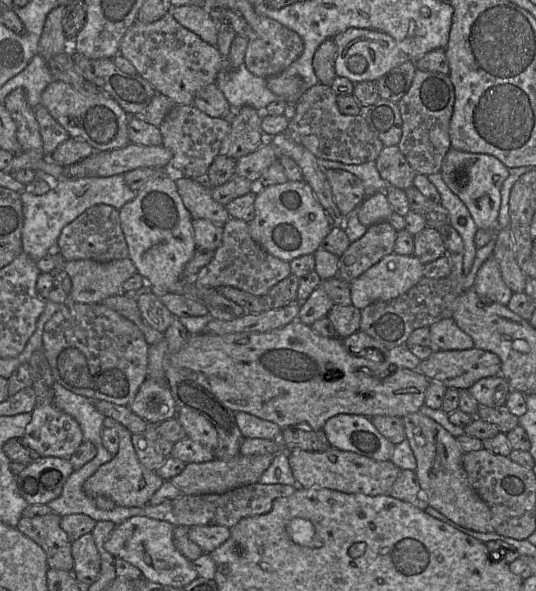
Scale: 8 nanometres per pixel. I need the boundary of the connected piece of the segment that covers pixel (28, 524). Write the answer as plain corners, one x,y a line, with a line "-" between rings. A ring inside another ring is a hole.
54,512
32,518
21,517
16,528
43,549
48,567
72,572
72,541
60,526
61,517

